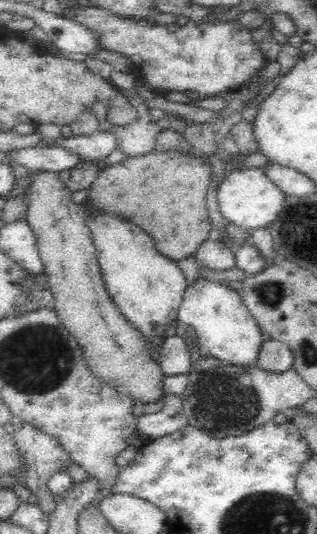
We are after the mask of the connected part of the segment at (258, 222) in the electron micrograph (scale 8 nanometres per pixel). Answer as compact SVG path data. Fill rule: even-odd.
M254 166L247 169L234 168L233 172L219 184L217 193L217 204L222 216L229 224L250 232L254 229L266 228L274 222L286 198L286 195L264 175L264 171Z

